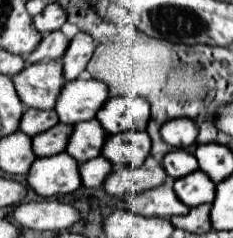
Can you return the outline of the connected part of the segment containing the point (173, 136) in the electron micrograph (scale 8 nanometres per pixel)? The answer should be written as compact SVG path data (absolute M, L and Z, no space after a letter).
M187 117L173 119L173 121L169 121L169 123L165 123L161 127L161 139L167 145L177 147L177 149L185 149L185 147L193 145L195 143L195 137L197 137L197 127Z

